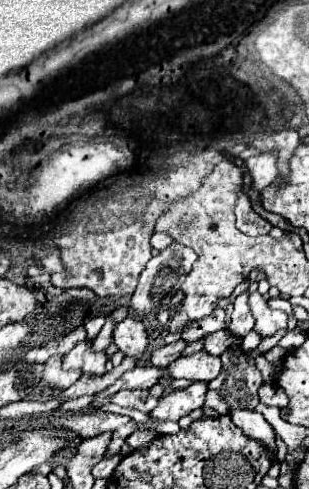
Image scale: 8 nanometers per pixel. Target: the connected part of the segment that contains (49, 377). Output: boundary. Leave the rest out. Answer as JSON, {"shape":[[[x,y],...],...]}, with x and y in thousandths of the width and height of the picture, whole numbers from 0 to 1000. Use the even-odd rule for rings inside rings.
{"shape":[[[165,728],[152,740],[146,740],[146,753],[139,753],[139,769],[152,789],[178,793],[178,798],[210,798],[223,793],[249,773],[256,773],[256,761],[236,761],[236,757],[204,757],[197,753],[197,728]]]}

